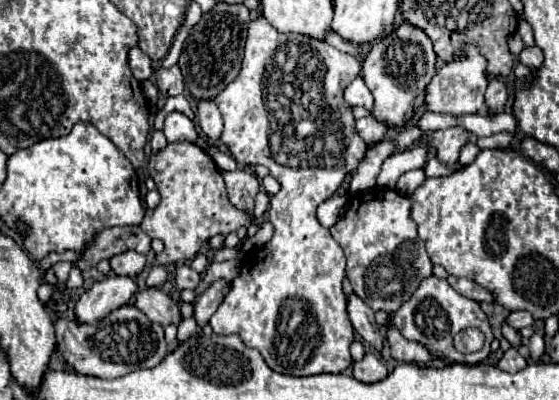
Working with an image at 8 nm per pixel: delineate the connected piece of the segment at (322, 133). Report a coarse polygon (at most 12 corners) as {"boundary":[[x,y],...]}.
{"boundary":[[249,24],[215,98],[267,166],[273,238],[209,322],[271,370],[337,374],[345,256],[315,210],[367,150],[361,62]]}

